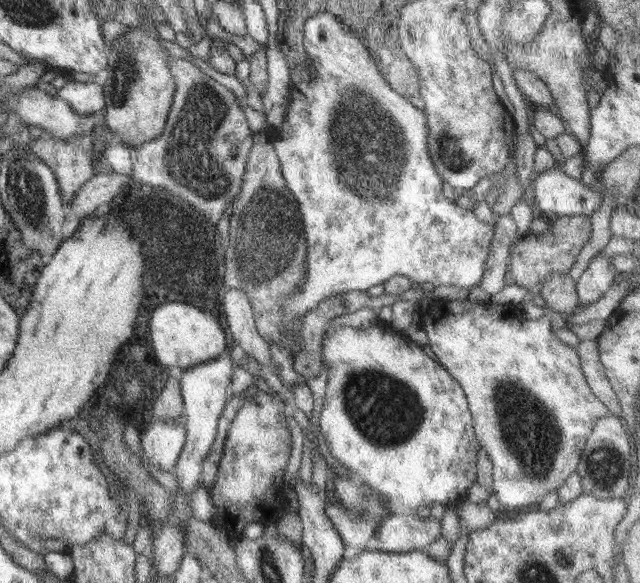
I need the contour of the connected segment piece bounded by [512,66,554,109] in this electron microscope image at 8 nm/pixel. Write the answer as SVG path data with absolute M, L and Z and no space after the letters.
M516 66L512 68L513 77L516 81L516 86L520 90L525 99L532 101L537 107L541 109L550 109L554 97L550 93L548 85L539 77L530 72L528 68Z

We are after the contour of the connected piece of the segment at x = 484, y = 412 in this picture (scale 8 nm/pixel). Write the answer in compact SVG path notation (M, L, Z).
M468 298L461 299L437 299L434 300L420 312L420 326L424 329L428 336L428 346L432 348L432 352L436 354L438 362L444 369L453 376L460 384L465 393L467 402L469 403L469 412L473 417L475 436L479 446L486 451L490 462L493 466L493 485L492 495L494 495L503 507L503 515L512 515L518 511L525 511L535 508L546 495L552 491L557 491L566 479L577 470L578 463L587 439L590 437L592 429L596 426L596 422L606 416L611 416L610 410L591 392L586 383L584 374L580 369L580 356L573 347L562 343L554 334L550 317L543 315L536 320L528 320L523 316L520 305L498 304L492 302L471 302Z

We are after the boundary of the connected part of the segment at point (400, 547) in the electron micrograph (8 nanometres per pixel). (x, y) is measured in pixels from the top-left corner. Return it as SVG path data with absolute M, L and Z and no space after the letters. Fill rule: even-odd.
M388 515L382 520L374 535L373 548L382 552L406 553L414 550L425 550L431 542L437 540L442 534L441 522L434 517L419 518L418 516Z

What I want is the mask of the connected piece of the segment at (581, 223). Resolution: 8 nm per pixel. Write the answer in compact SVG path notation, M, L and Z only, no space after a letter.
M590 215L556 216L546 219L548 229L541 234L518 238L509 255L507 284L517 284L528 289L544 283L550 273L566 273L576 262L577 256L592 236Z

